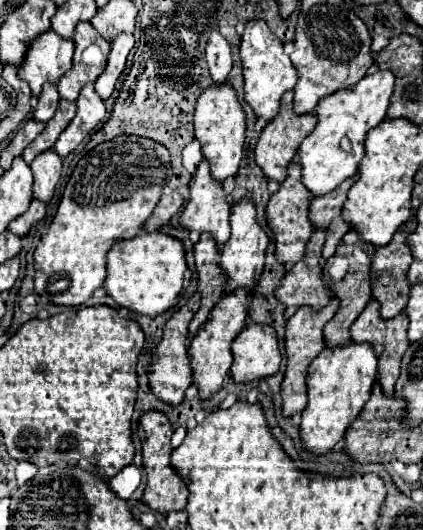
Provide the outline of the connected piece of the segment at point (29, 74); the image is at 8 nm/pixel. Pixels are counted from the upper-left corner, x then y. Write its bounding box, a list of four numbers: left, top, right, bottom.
[18,29,72,95]

